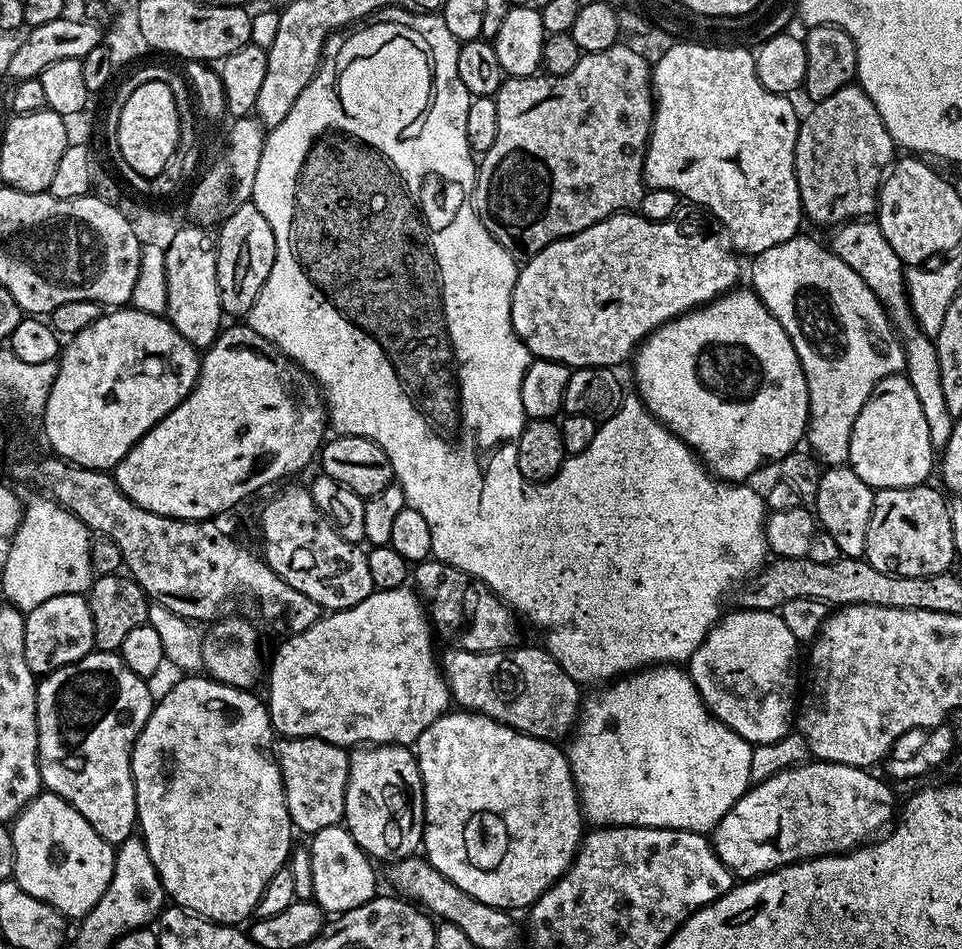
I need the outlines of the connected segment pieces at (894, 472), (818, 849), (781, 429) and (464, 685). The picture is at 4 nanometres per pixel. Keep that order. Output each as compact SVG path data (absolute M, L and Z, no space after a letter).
M897 374L895 376L887 376L878 381L874 386L874 390L870 394L870 398L866 398L866 406L862 406L862 410L858 410L858 418L854 418L854 426L850 434L850 448L847 467L854 470L854 474L858 474L858 478L862 478L862 482L866 482L866 486L872 489L877 488L909 488L910 486L918 486L925 483L929 479L928 475L934 472L934 449L930 442L930 429L926 427L926 418L922 415L922 402L918 402L918 394L914 394L914 386L910 386L907 375Z
M815 758L809 761L809 764L800 764L797 768L784 768L765 780L757 779L742 794L742 798L738 798L738 802L734 802L730 810L726 810L724 817L712 829L712 848L716 851L716 857L732 871L733 877L741 881L753 880L755 876L765 876L767 872L773 872L787 864L797 864L800 860L839 856L841 852L850 852L853 848L860 847L885 826L893 823L898 800L896 804L896 796L891 788L893 785L887 779L879 780L875 771L866 768Z
M737 286L731 292L716 297L709 304L702 304L699 308L692 309L691 312L684 312L680 316L676 316L662 327L655 328L636 349L631 364L632 372L636 375L635 395L639 396L648 408L648 413L654 419L659 420L664 427L669 428L678 439L686 442L686 446L699 456L704 467L718 480L747 481L749 479L747 476L754 475L767 460L779 462L786 454L797 451L805 439L809 421L809 398L802 362L794 350L794 342L790 342L786 330L782 330L782 322L778 322L778 318L774 318L774 314L770 314L770 310L766 310L766 306L759 300L751 287Z
M524 647L505 648L502 652L448 650L452 652L445 656L443 653L442 671L451 699L455 703L457 700L461 709L480 712L527 736L553 742L560 742L560 739L563 741L576 727L582 703L581 685L574 678L570 678L570 674L566 674L566 670L562 670L560 663L543 647Z

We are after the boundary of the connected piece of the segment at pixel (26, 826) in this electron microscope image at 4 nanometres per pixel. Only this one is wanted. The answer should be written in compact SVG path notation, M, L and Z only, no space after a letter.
M41 791L40 795L35 796L19 812L15 820L11 821L10 831L14 846L12 875L18 882L18 886L26 890L26 894L30 894L30 898L38 898L54 906L54 910L58 910L66 918L72 918L72 916L83 918L87 912L94 910L94 906L98 906L114 874L116 848L107 844L98 834L98 830L94 830L94 826L90 826L90 822L86 822L86 818L82 818L78 810L74 810L72 804L66 803L62 797L56 796L53 792Z

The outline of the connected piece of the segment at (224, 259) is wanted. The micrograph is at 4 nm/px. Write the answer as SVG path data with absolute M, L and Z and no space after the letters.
M240 202L237 205L232 213L229 211L223 217L225 220L220 228L220 236L218 232L216 273L222 310L229 317L244 318L254 306L266 278L270 278L270 266L274 266L276 257L276 243L274 242L274 230L270 230L270 222L262 218L262 210L258 210L256 204Z

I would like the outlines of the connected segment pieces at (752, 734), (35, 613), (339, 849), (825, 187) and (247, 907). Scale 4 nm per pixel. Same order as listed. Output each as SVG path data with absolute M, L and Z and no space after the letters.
M741 608L736 612L725 611L716 625L708 631L706 638L694 650L686 662L686 671L692 677L698 694L718 719L734 734L746 738L753 746L776 744L788 731L793 731L794 717L798 711L796 692L796 648L798 641L790 634L786 622L782 622L779 611L767 608Z
M58 594L58 598L49 598L42 606L34 606L25 615L26 634L24 635L24 653L26 666L43 678L48 673L67 664L78 662L87 652L96 648L94 638L94 618L90 614L87 595Z
M343 823L326 826L326 830L311 833L306 847L310 854L310 871L314 878L312 899L326 914L349 912L358 906L366 906L378 895L376 868L369 856L354 842Z
M856 82L830 94L830 98L815 101L811 107L808 117L799 121L794 150L796 194L803 215L805 212L814 223L827 226L871 217L878 208L882 177L898 152L890 138L890 130L886 130L886 122L882 122L882 114L874 110L874 102L870 102L868 95Z
M188 674L183 678L185 680L178 681L161 700L159 697L153 703L150 718L146 726L142 726L132 747L132 777L136 791L138 832L150 854L150 862L154 862L154 870L158 870L158 878L164 887L165 897L175 907L187 908L189 912L204 916L208 920L215 920L217 924L240 926L243 925L244 919L247 921L255 913L262 898L262 890L266 890L266 882L270 882L270 878L274 878L274 874L278 874L278 870L287 865L288 858L294 851L294 843L292 844L294 829L290 810L286 806L280 765L276 763L276 757L270 747L273 743L272 736L274 737L272 719L268 713L267 703L261 697L259 700L255 696L257 694L255 691L235 688L224 684L221 680L214 680L207 674Z

